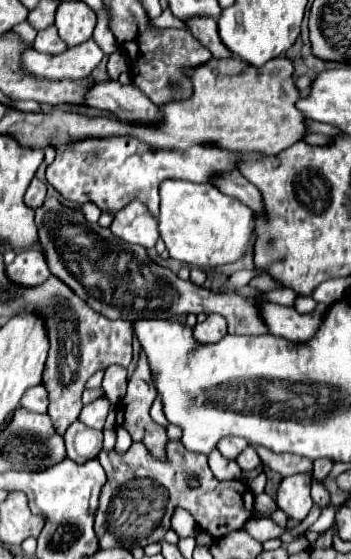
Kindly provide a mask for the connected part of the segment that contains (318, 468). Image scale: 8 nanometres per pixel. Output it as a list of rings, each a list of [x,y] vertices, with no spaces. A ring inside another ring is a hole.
[[[317,459],[313,462],[313,475],[323,481],[330,473],[333,462],[329,459]]]

